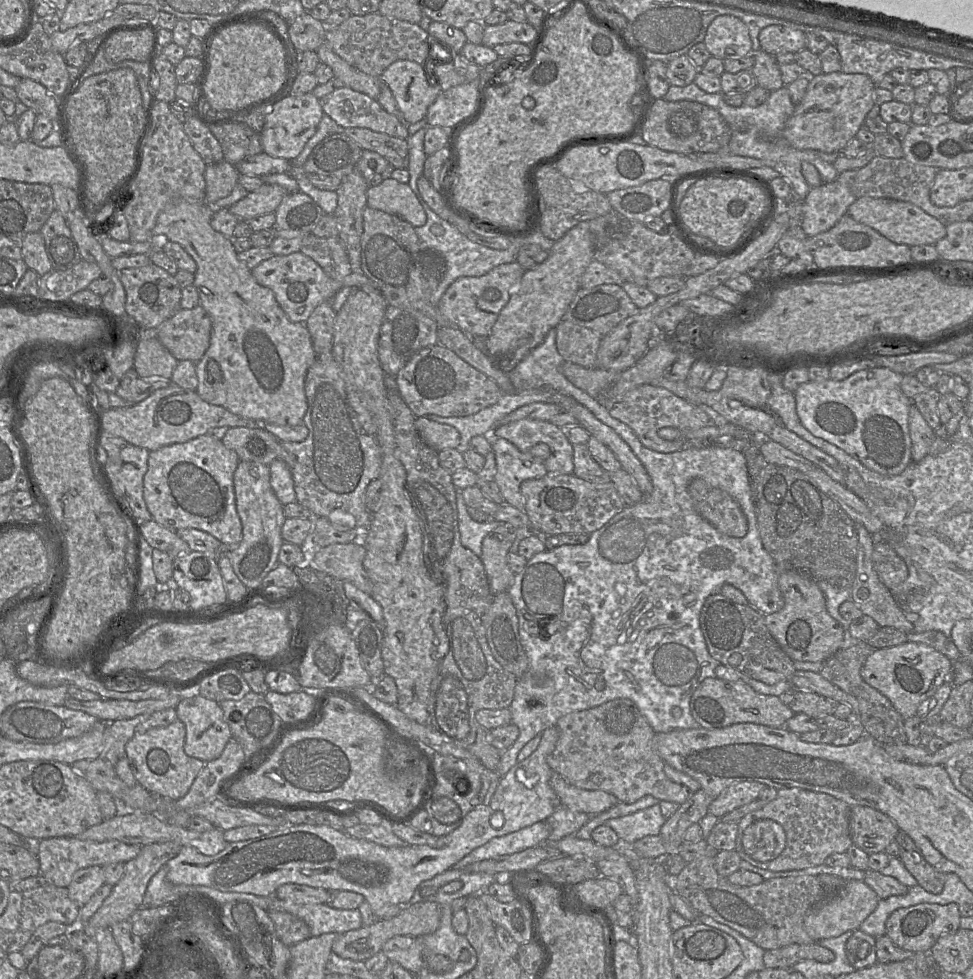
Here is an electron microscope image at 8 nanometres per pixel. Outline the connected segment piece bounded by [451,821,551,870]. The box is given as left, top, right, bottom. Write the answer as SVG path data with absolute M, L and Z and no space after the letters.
M541 821L504 836L495 837L474 849L454 864L451 869L463 869L476 862L514 854L539 845L546 845L550 832L548 823Z

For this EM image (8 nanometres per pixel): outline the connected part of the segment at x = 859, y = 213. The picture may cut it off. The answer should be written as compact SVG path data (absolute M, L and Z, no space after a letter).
M857 198L847 210L847 214L859 223L865 224L896 244L910 247L935 245L946 235L946 226L918 206L885 198Z

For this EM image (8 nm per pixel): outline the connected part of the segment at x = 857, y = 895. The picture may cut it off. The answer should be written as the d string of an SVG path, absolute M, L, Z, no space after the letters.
M846 880L840 890L810 909L804 919L805 931L815 942L838 937L847 931L855 931L876 909L879 900L876 892L863 880Z

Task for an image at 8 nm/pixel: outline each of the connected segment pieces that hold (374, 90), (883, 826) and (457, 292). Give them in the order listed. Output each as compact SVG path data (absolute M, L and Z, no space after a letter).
M326 42L316 52L320 62L328 65L333 70L334 78L339 79L344 86L366 94L377 101L381 88L379 77L368 75L351 66L333 52Z
M850 806L849 833L852 843L868 855L884 851L898 831L896 823L885 813L869 806Z
M514 261L500 264L480 277L460 277L447 288L437 307L450 326L461 329L469 336L487 338L524 272L524 268Z

